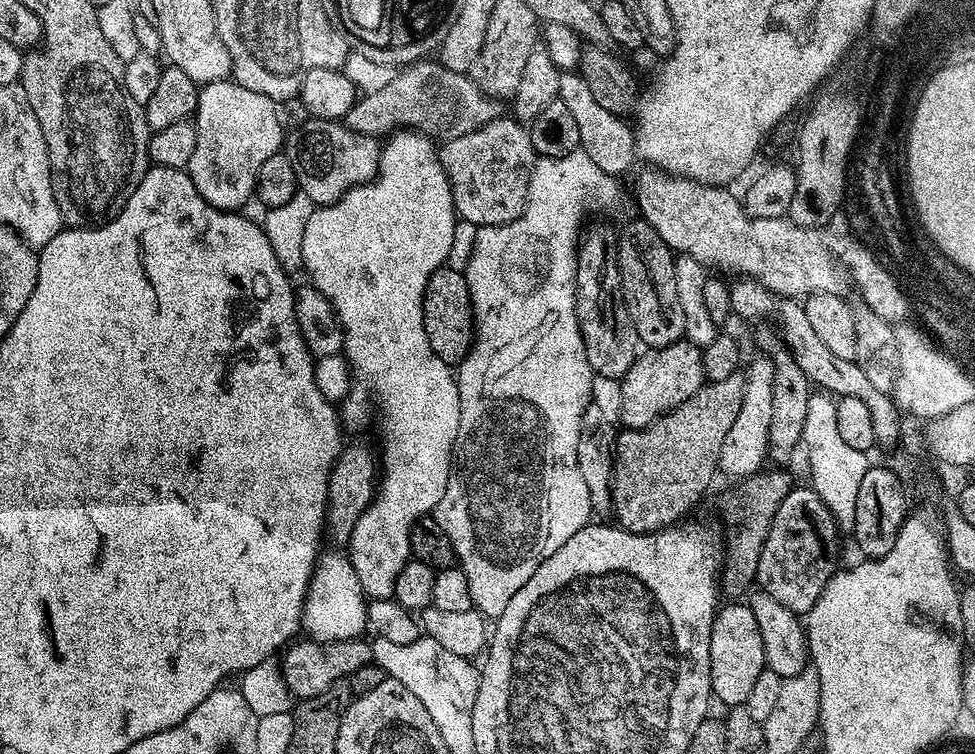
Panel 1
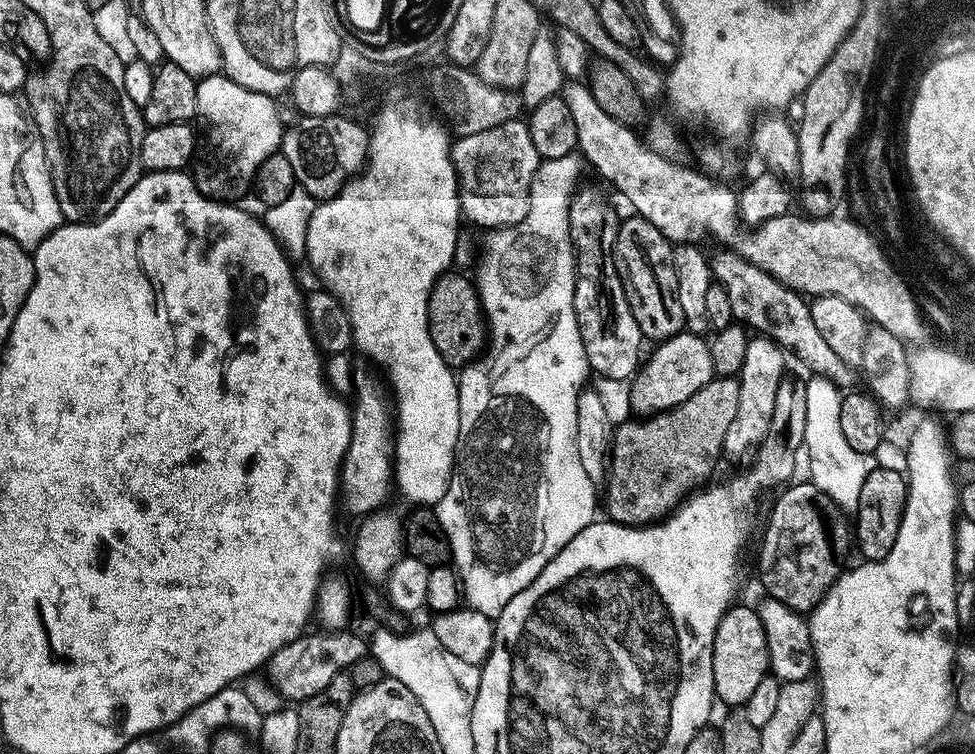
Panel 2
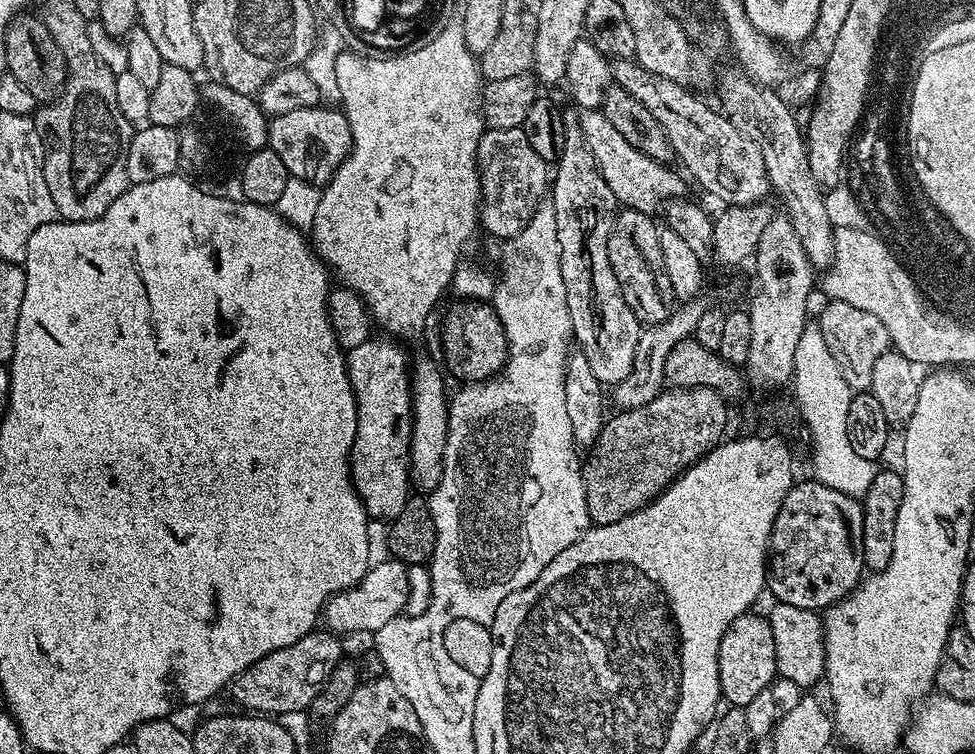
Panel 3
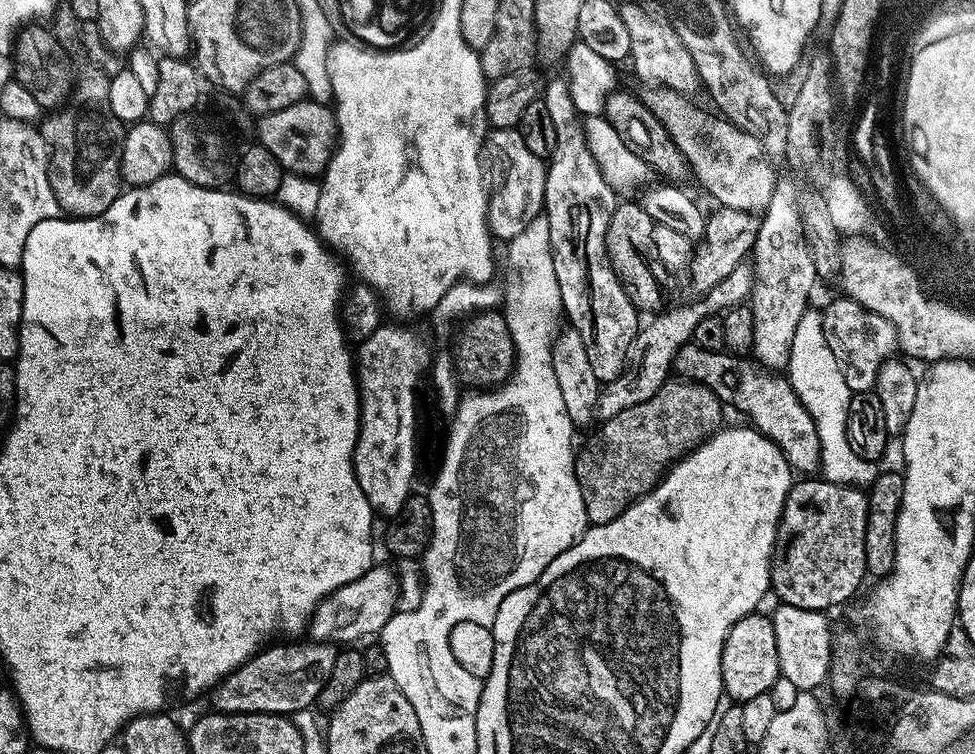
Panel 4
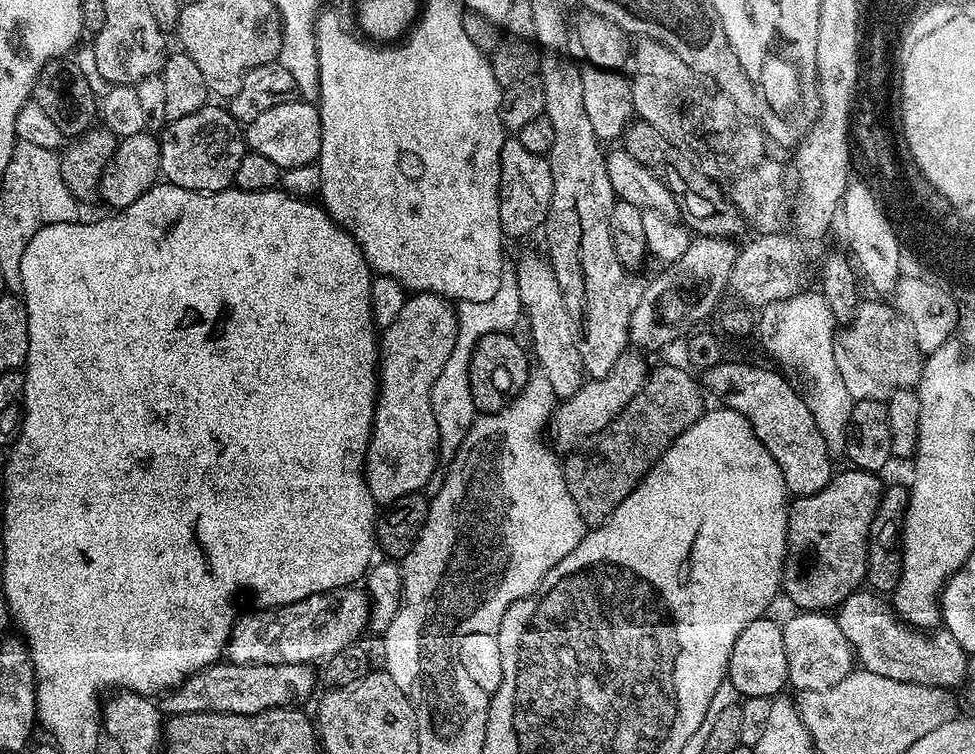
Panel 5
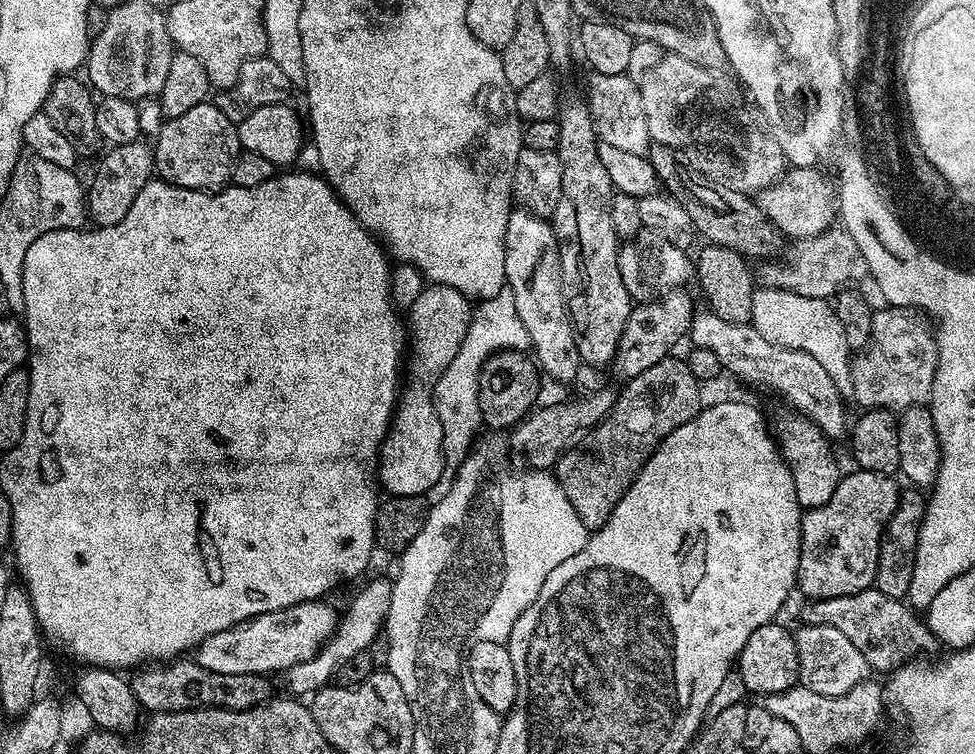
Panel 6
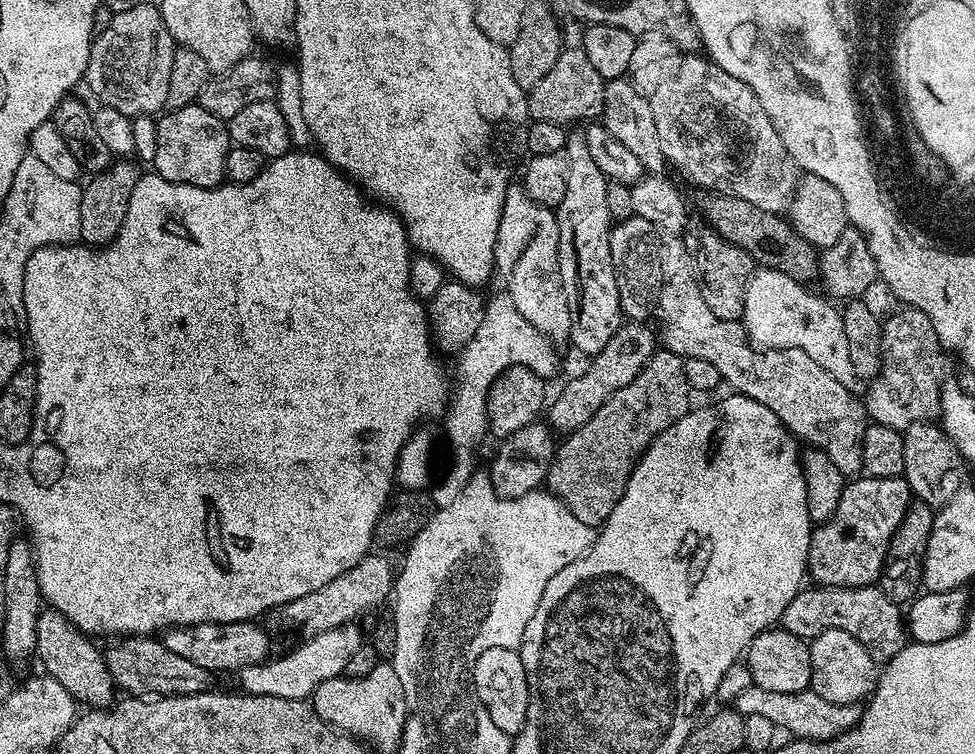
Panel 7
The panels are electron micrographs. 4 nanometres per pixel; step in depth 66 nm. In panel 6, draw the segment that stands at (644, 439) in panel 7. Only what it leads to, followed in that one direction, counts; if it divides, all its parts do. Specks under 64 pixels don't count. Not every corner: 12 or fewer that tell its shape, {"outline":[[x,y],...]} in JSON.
{"outline":[[665,355],[563,452],[556,480],[589,530],[698,415],[701,381]]}

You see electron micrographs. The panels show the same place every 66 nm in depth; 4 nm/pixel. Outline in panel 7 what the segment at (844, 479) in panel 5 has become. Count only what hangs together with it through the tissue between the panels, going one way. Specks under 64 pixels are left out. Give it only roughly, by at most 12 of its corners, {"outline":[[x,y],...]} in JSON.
{"outline":[[903,476],[849,479],[815,525],[808,571],[825,588],[879,581],[914,497]]}

